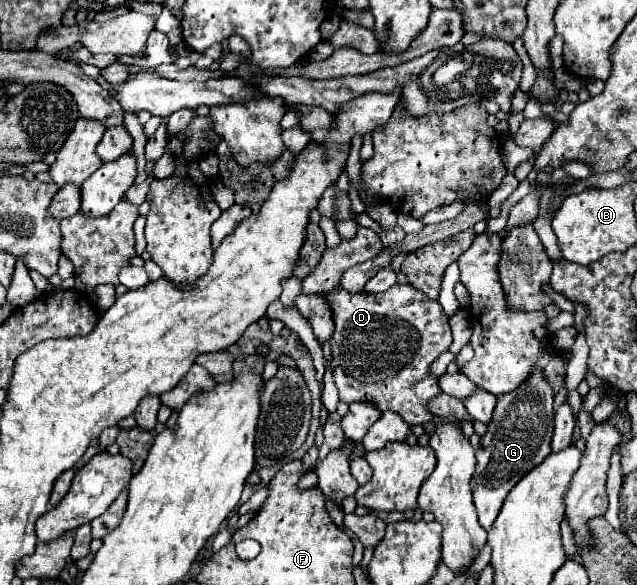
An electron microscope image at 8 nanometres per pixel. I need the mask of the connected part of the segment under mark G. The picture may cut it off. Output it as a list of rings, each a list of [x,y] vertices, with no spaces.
[[[540,368],[516,388],[516,392],[506,392],[498,398],[492,422],[486,434],[480,438],[480,448],[476,450],[476,472],[472,476],[474,504],[478,510],[478,520],[484,530],[494,524],[502,502],[510,488],[518,484],[532,468],[536,468],[552,450],[550,440],[554,432],[554,388],[544,380]]]

